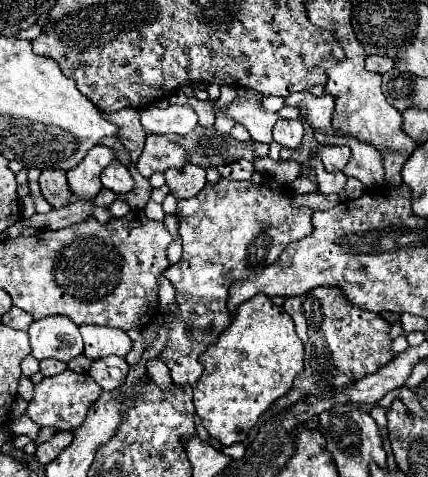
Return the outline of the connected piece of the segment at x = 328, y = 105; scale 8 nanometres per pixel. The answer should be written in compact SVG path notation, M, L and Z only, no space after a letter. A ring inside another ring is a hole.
M292 93L286 97L286 105L294 105L300 109L302 117L310 123L314 129L322 129L328 135L340 135L338 131L332 131L330 117L334 111L334 97L324 93L322 97L316 97L312 93Z

